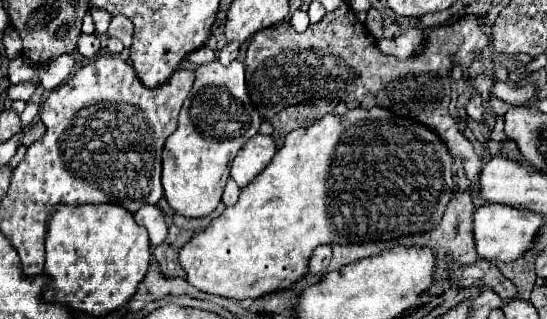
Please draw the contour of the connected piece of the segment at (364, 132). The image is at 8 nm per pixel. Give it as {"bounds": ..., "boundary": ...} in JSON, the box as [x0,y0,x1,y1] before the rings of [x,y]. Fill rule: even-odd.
{"bounds":[179,107,453,299],"boundary":[[[381,107],[351,109],[343,117],[325,115],[311,127],[285,137],[285,145],[265,171],[241,189],[239,201],[225,207],[207,229],[185,243],[179,263],[195,289],[227,299],[259,299],[273,291],[285,291],[305,277],[305,257],[319,245],[391,241],[437,225],[453,193],[451,165],[453,157],[431,129],[395,117]]]}

